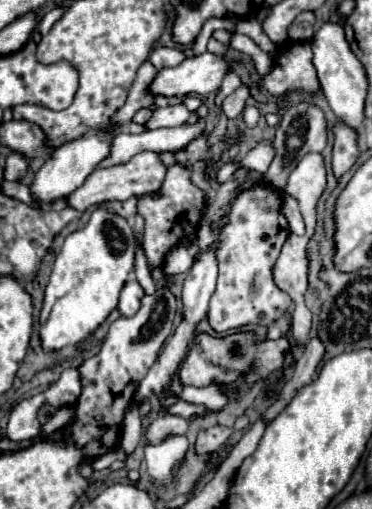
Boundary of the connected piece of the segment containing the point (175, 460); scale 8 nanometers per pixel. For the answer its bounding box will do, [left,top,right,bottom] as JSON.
[144,437,188,483]

